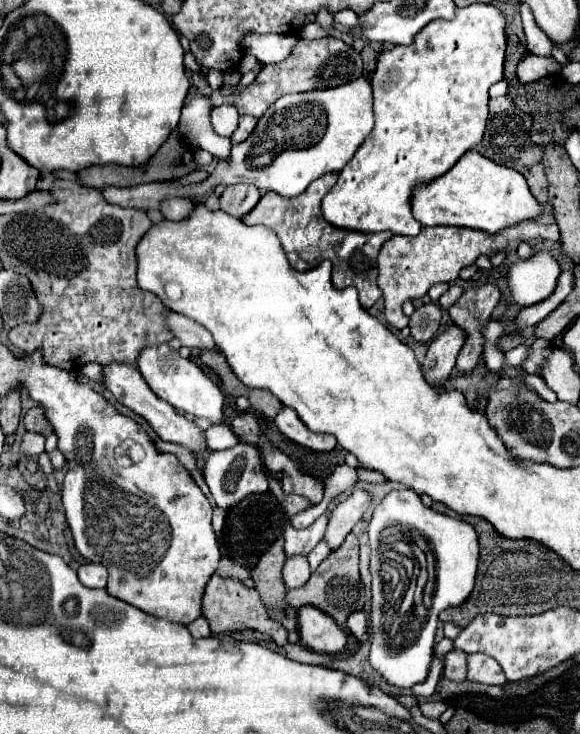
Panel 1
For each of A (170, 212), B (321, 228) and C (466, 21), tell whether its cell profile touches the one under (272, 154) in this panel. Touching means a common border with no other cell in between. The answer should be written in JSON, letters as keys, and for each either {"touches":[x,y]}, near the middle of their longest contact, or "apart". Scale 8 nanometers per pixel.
{"A":{"touches":[176,195]},"B":{"touches":[304,190]},"C":{"touches":[369,131]}}

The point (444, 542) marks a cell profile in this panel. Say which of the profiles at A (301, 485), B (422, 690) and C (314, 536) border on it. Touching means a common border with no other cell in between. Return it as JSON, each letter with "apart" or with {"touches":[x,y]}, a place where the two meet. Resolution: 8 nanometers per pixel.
{"A":"apart","B":{"touches":[428,673]},"C":"apart"}

